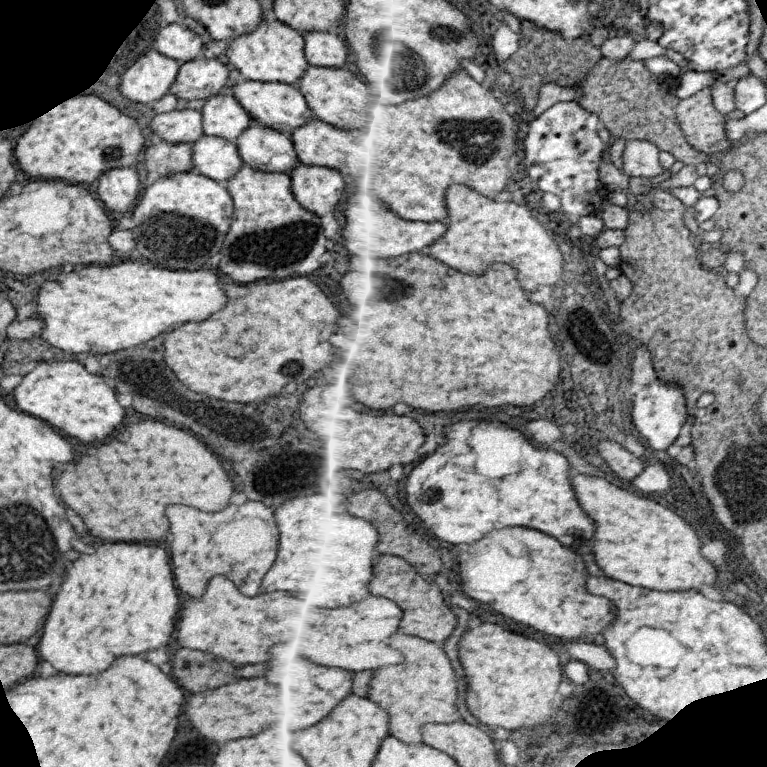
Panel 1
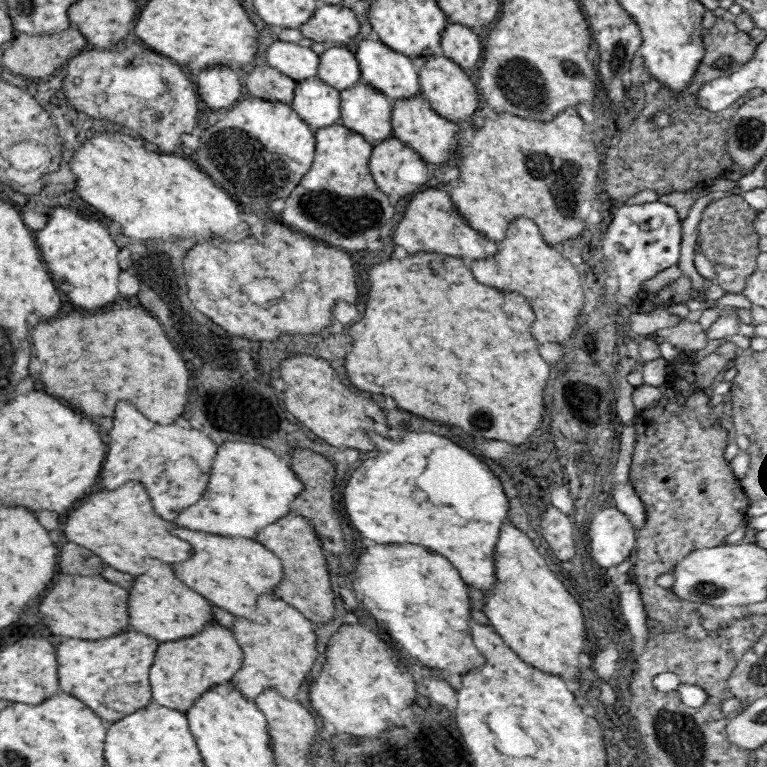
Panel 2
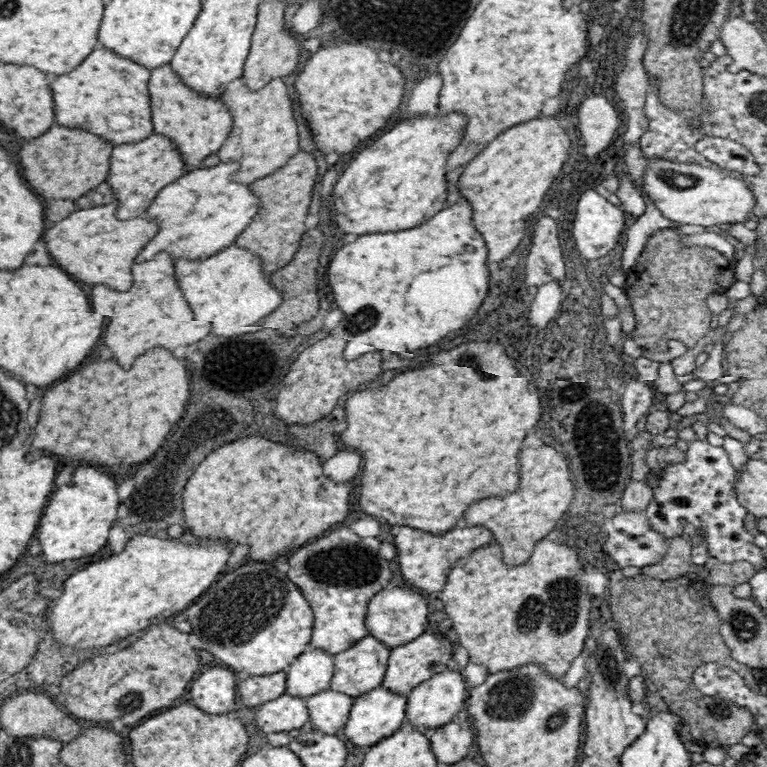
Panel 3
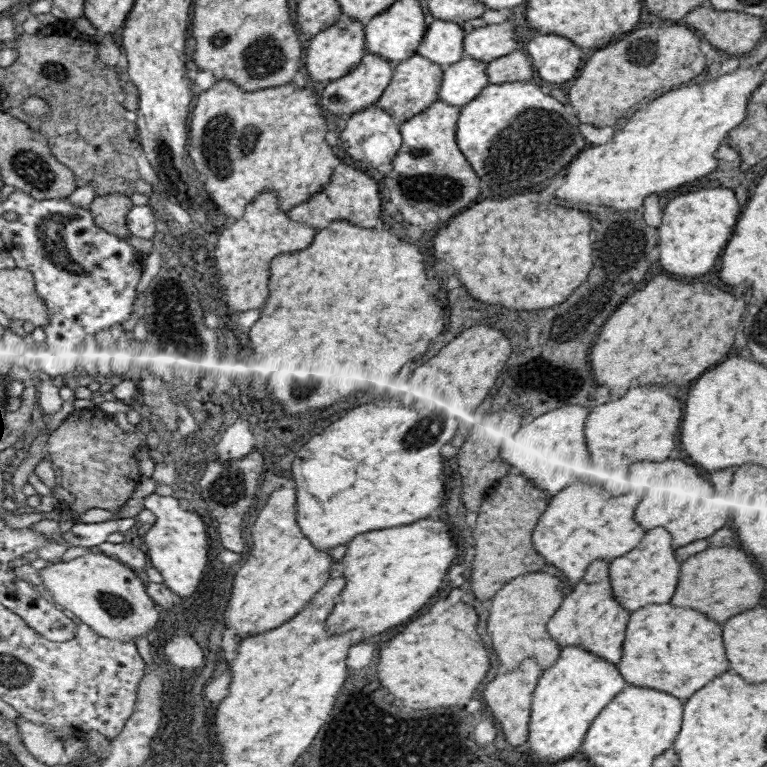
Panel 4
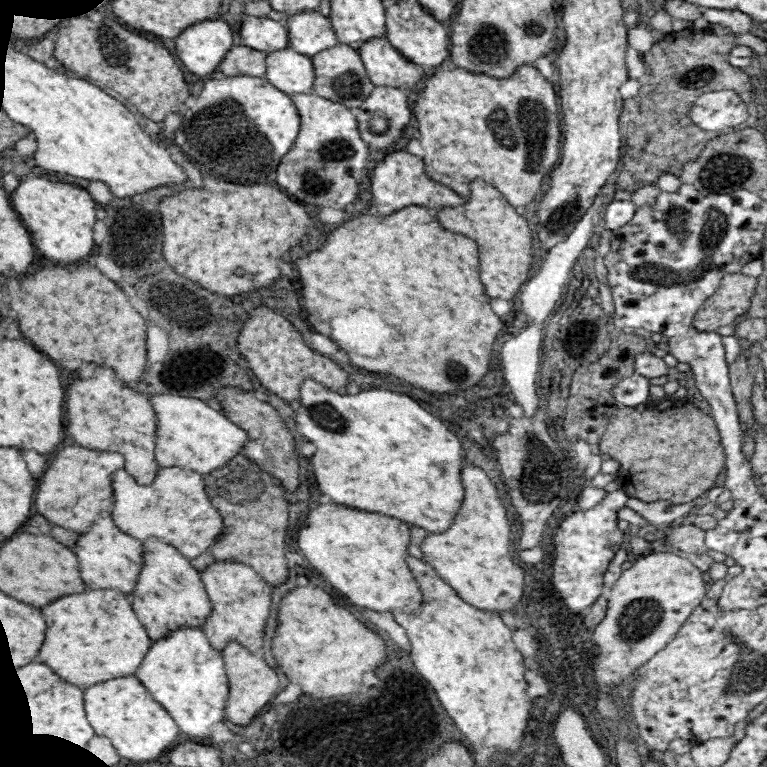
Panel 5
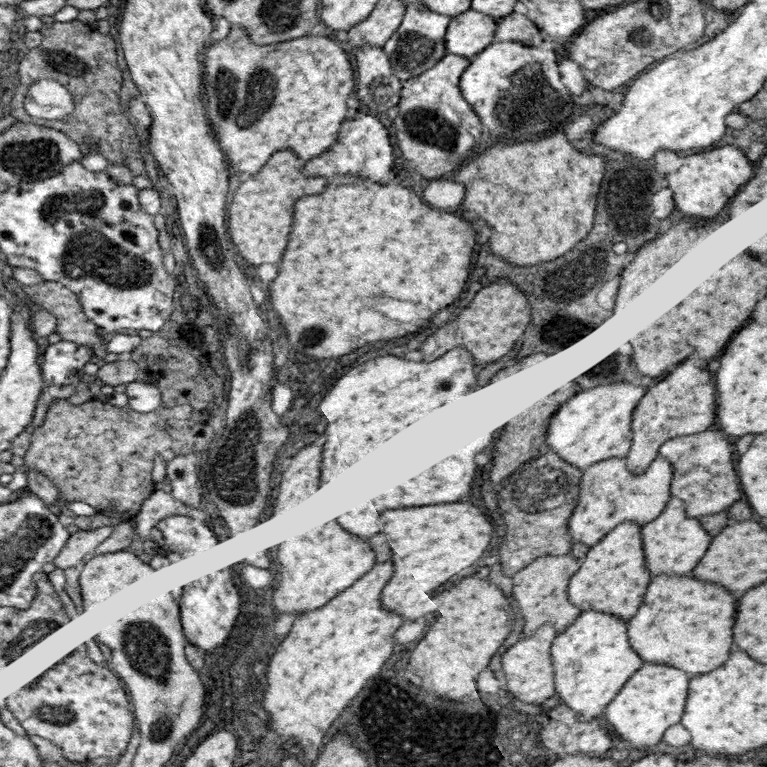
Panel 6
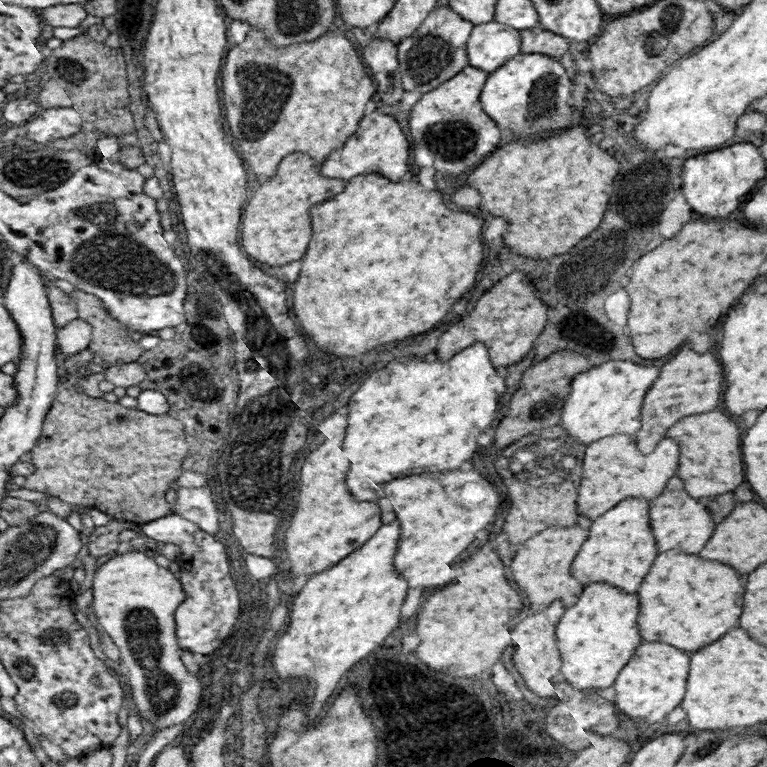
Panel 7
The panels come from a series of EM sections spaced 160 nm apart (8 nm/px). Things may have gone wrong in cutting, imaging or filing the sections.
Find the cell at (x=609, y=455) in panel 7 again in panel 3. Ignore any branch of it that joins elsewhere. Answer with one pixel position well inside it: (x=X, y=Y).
(x=199, y=213)

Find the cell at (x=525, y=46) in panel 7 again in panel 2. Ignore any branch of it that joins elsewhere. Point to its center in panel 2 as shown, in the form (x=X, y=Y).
(x=265, y=82)

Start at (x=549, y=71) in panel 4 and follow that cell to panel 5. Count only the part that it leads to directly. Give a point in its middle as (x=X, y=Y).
(x=204, y=45)

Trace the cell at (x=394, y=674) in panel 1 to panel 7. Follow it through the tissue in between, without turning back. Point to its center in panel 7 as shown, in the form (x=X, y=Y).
(x=541, y=568)

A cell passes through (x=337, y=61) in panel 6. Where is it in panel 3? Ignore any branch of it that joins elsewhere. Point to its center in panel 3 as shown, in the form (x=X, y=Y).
(x=511, y=616)

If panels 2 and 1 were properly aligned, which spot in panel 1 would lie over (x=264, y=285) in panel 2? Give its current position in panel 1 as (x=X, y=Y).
(x=234, y=338)

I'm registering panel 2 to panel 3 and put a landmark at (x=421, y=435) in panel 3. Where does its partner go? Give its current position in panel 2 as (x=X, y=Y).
(x=413, y=334)

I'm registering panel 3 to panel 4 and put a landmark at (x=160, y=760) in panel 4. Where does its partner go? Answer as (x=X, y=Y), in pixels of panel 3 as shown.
(x=613, y=13)

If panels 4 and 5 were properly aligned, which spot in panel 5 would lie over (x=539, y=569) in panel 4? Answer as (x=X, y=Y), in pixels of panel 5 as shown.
(x=232, y=568)

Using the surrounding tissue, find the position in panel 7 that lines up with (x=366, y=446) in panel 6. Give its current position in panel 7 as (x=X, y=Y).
(x=376, y=465)

